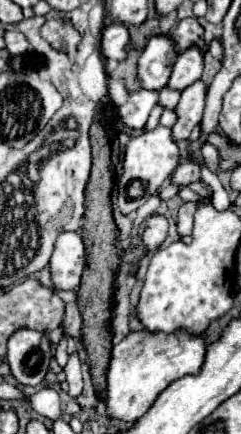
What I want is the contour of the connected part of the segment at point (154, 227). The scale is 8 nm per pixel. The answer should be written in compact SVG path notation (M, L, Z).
M152 214L146 220L146 228L142 232L142 250L144 252L156 252L158 246L164 242L168 232L168 220L164 216Z

